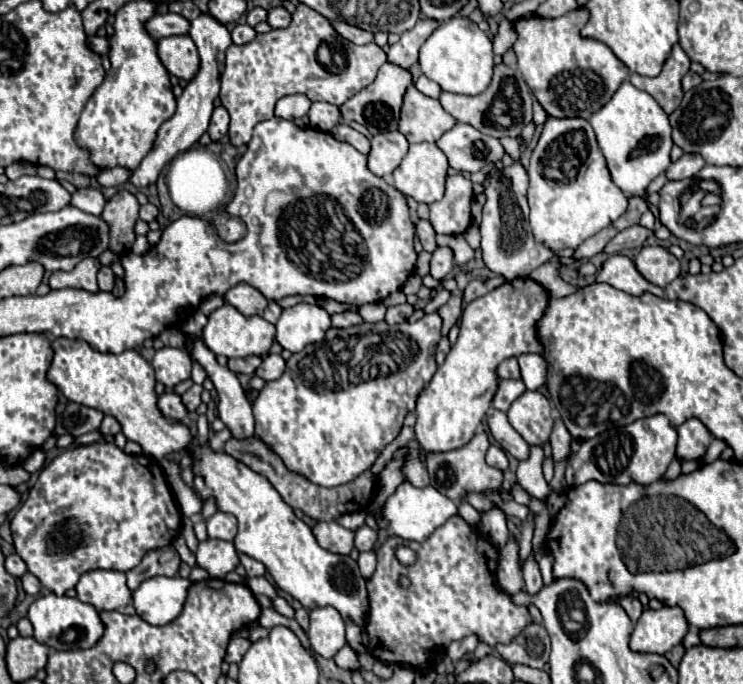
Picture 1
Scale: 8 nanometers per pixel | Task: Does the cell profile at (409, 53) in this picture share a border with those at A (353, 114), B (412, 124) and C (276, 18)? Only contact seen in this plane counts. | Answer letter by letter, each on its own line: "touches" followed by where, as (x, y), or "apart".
A: touches (397, 64)
B: apart
C: apart

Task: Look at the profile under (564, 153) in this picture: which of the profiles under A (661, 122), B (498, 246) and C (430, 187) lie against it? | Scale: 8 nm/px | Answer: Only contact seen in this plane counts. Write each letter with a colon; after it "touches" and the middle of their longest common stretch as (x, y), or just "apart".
A: touches (605, 160)
B: touches (529, 214)
C: apart

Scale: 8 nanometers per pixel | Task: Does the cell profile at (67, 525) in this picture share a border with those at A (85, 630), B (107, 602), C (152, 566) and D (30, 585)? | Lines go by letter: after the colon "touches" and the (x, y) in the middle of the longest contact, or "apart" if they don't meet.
A: touches (56, 594)
B: touches (98, 568)
C: touches (146, 553)
D: touches (37, 577)

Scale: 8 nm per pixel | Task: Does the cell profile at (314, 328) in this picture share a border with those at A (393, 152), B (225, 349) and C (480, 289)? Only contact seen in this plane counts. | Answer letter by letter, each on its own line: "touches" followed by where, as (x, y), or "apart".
A: apart
B: touches (275, 330)
C: apart

